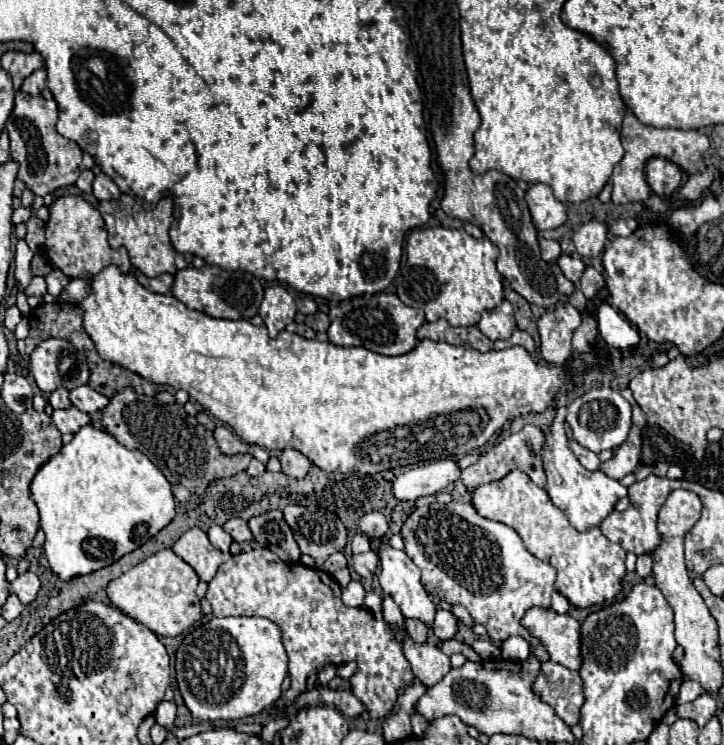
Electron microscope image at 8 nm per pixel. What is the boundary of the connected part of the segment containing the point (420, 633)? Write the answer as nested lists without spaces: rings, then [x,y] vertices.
[[[406,619],[406,631],[414,643],[426,643],[426,639],[428,639],[428,629],[426,629],[426,625],[422,625],[422,621]]]

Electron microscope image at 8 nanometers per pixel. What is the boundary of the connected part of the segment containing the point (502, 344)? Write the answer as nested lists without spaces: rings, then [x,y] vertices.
[[[516,329],[516,331],[510,335],[510,339],[506,339],[506,341],[496,341],[496,343],[494,343],[494,349],[508,349],[508,347],[516,347],[516,345],[524,347],[528,353],[534,353],[534,349],[536,349],[534,339],[532,339],[526,331],[520,331],[520,329]]]

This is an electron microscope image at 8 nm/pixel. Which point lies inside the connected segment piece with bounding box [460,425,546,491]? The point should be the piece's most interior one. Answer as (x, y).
(523, 450)

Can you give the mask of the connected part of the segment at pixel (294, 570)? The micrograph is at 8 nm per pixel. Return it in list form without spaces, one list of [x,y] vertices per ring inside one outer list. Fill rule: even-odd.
[[[248,549],[232,555],[218,567],[216,577],[208,583],[206,601],[212,605],[216,617],[258,615],[282,629],[292,685],[280,701],[274,703],[276,713],[284,713],[306,689],[308,677],[316,675],[326,665],[340,667],[348,661],[358,665],[356,673],[350,677],[350,691],[366,707],[370,719],[388,717],[400,691],[412,683],[414,675],[404,657],[402,641],[396,639],[396,627],[388,627],[384,619],[374,617],[372,611],[364,607],[346,607],[340,593],[342,589],[330,573],[300,563],[290,567],[268,549]]]

